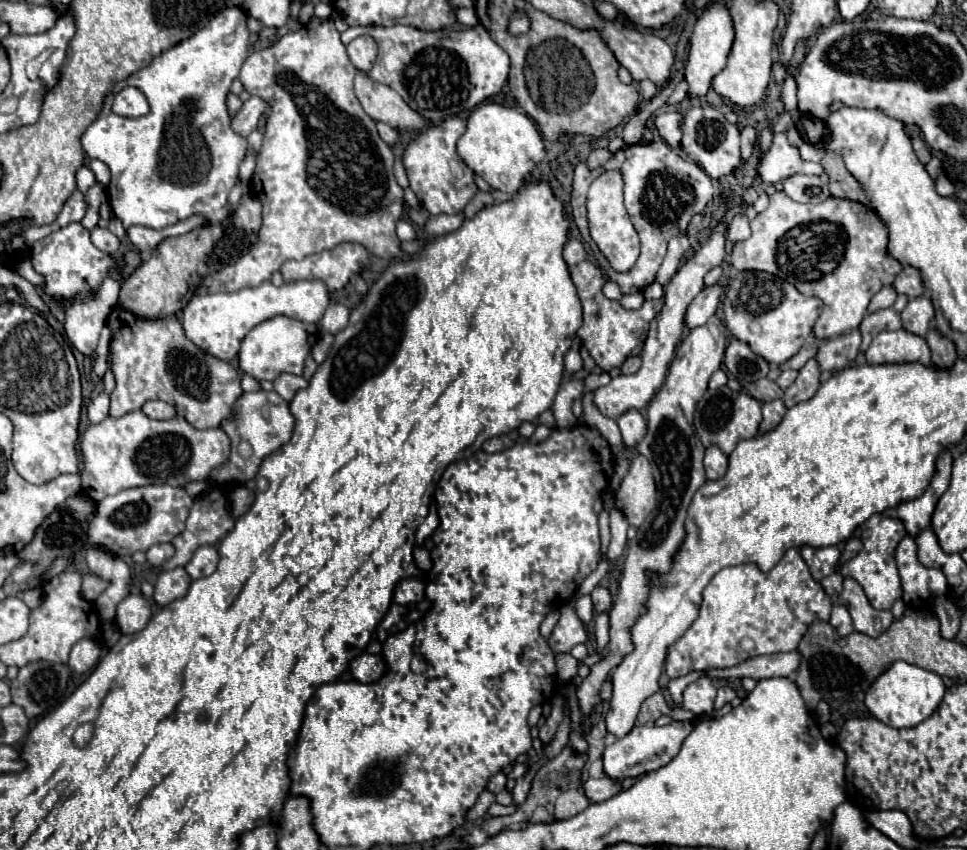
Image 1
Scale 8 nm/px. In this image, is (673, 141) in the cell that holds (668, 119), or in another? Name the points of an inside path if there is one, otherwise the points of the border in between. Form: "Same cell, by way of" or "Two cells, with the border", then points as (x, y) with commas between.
Same cell, by way of (667, 130)

